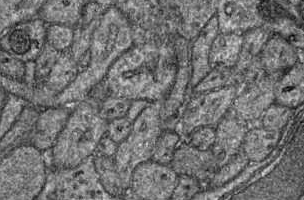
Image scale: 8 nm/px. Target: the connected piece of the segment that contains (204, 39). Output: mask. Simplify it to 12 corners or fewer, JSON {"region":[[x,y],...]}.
{"region":[[211,18],[192,42],[190,87],[211,70],[210,46],[219,34]]}

